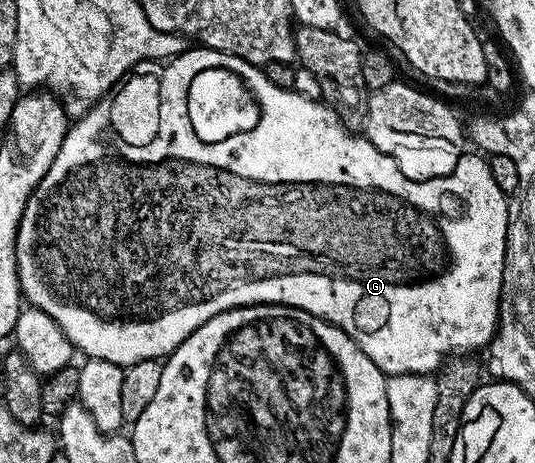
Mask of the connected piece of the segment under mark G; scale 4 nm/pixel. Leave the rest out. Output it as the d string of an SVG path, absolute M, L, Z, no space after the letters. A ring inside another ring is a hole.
M190 47L185 53L178 54L177 57L165 61L141 61L140 64L134 66L118 82L113 91L100 98L84 116L77 118L67 128L64 143L60 147L56 159L52 159L52 167L48 167L48 175L44 175L44 179L40 179L40 183L32 191L32 195L24 207L16 235L18 286L22 289L23 298L33 308L47 313L58 324L60 331L64 331L64 335L79 354L86 353L84 355L87 358L107 360L108 363L123 367L135 365L141 361L156 361L169 357L176 347L180 347L180 343L184 343L184 339L188 339L188 335L192 335L192 331L196 331L201 325L208 323L208 319L212 319L229 309L238 309L242 305L291 305L297 309L308 311L312 315L332 323L337 329L343 329L358 344L360 351L364 351L364 355L368 355L368 359L372 359L372 363L376 363L376 367L380 367L387 375L400 373L430 375L451 355L466 355L471 351L476 351L472 349L485 350L494 340L498 327L498 296L502 290L502 276L506 262L506 228L510 222L507 194L502 193L500 187L496 187L496 179L492 179L492 171L487 158L482 155L477 155L478 157L462 155L453 162L452 168L454 170L447 177L430 177L427 181L413 181L412 178L402 174L404 169L399 162L380 152L365 135L358 134L357 137L356 134L350 133L354 131L343 125L341 117L329 105L312 97L301 97L299 93L294 92L293 88L281 89L280 86L273 85L269 80L273 81L259 66L249 65L244 59L205 47ZM237 85L243 85L250 93L237 93L234 90Z

